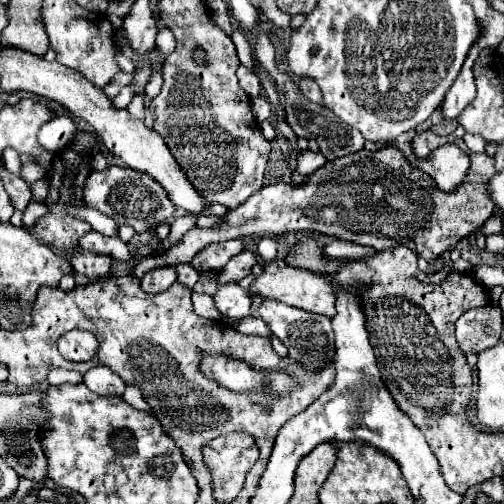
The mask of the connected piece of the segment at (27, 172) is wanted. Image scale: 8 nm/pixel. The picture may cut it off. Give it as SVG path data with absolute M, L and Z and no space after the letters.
M28 163L22 165L20 176L28 183L31 184L41 178L46 177L47 170L40 167L38 164Z

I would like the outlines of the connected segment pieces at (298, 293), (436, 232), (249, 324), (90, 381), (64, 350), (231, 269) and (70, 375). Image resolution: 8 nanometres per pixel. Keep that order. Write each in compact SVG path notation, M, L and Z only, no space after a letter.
M272 261L264 267L264 273L260 277L256 277L250 285L250 297L254 297L256 293L264 301L274 299L274 301L282 301L290 307L298 307L298 309L308 311L308 313L318 313L318 315L326 315L326 317L336 315L336 309L334 309L336 293L332 289L332 285L328 283L328 279L322 275L316 275L312 271L306 271L306 269L290 267L284 261Z
M382 147L378 151L362 149L360 153L352 153L338 161L328 161L324 167L308 175L302 185L284 181L266 185L260 189L260 193L248 197L244 205L226 211L226 215L214 227L194 227L162 253L142 257L134 265L132 277L140 281L156 267L190 263L192 257L210 243L250 235L282 235L286 231L304 229L354 241L358 245L368 245L378 251L406 245L426 261L434 261L460 239L476 233L496 209L496 205L488 201L488 193L484 193L484 181L496 173L492 157L472 151L468 151L468 157L470 171L468 177L464 177L464 181L458 185L456 193L442 193L436 183L424 171L412 167L404 153L396 147Z
M246 317L246 319L242 319L236 329L238 329L240 333L246 333L246 335L268 335L268 337L270 337L270 329L264 325L262 319L256 319L256 317Z
M102 365L92 367L86 375L84 375L84 383L86 387L96 393L96 395L122 395L126 389L126 383L116 377L110 369L104 369Z
M68 331L58 339L60 355L68 361L90 361L98 353L98 345L92 345L92 333Z
M244 249L244 251L238 253L236 257L232 257L232 259L228 261L228 265L224 265L222 273L218 275L218 283L224 285L224 283L230 283L230 281L236 283L236 281L244 279L246 275L250 275L250 269L252 269L254 263L256 263L254 253L248 251L248 249Z
M52 369L48 373L48 383L50 385L62 385L62 383L82 383L82 375L78 371L66 371L66 369Z

